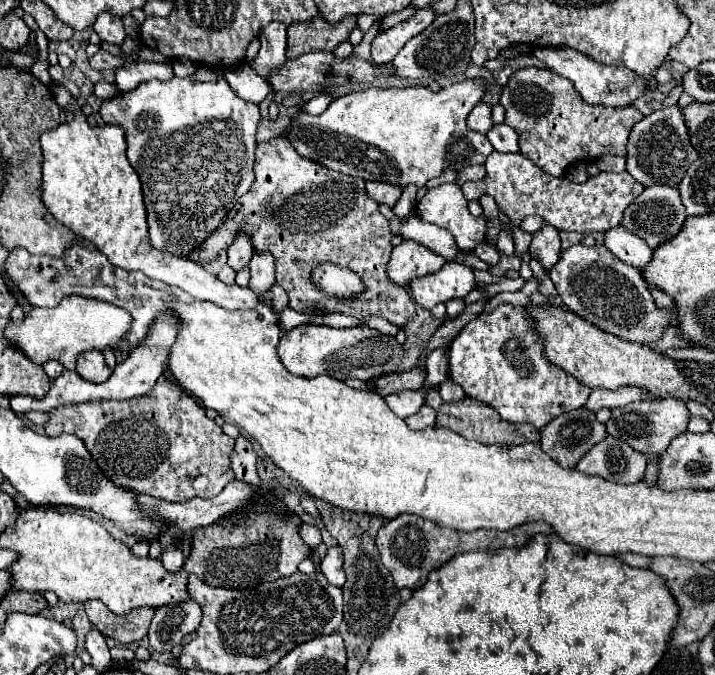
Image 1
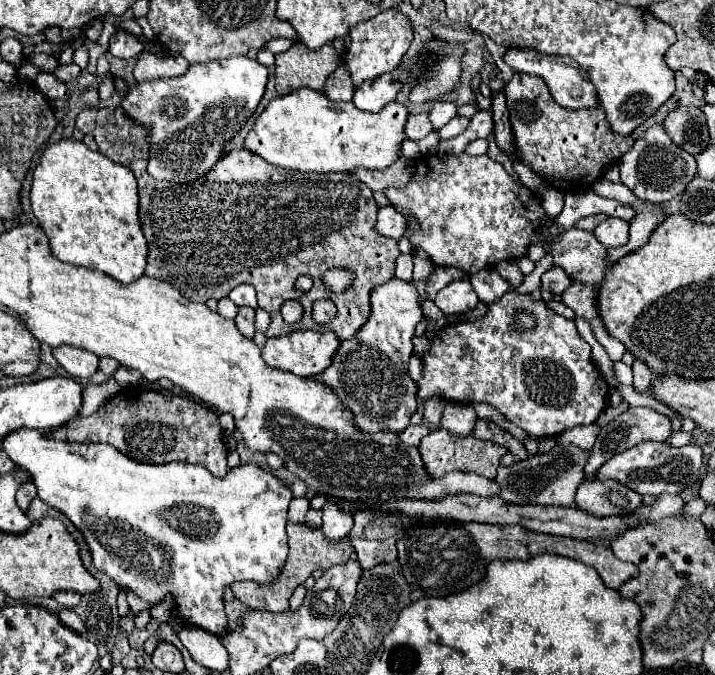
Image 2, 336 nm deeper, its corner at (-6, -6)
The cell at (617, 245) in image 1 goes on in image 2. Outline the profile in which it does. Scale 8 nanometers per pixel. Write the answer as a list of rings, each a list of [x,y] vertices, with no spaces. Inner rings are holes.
[[[608,217],[594,229],[594,237],[608,249],[628,243],[628,223],[618,217]]]

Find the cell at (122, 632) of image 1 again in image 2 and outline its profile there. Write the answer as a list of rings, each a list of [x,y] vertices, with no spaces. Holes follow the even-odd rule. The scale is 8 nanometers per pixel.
[[[58,591],[56,595],[54,595],[54,599],[60,603],[60,605],[64,605],[64,607],[76,607],[78,603],[80,603],[80,595],[78,593],[66,593],[66,591]]]

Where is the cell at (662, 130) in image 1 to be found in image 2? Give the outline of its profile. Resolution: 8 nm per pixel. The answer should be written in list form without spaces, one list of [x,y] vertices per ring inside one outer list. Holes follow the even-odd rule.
[[[662,125],[650,127],[628,153],[624,153],[618,161],[620,165],[620,181],[642,201],[650,203],[664,203],[676,197],[686,189],[686,185],[696,175],[696,161],[690,153],[680,149],[670,141]]]

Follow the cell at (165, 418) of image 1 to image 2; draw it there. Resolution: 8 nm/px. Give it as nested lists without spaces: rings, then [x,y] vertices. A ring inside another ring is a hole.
[[[140,387],[122,389],[94,415],[72,419],[66,425],[72,443],[106,443],[140,463],[186,461],[208,467],[216,475],[226,475],[226,447],[220,421],[214,409],[180,395],[164,395]]]

